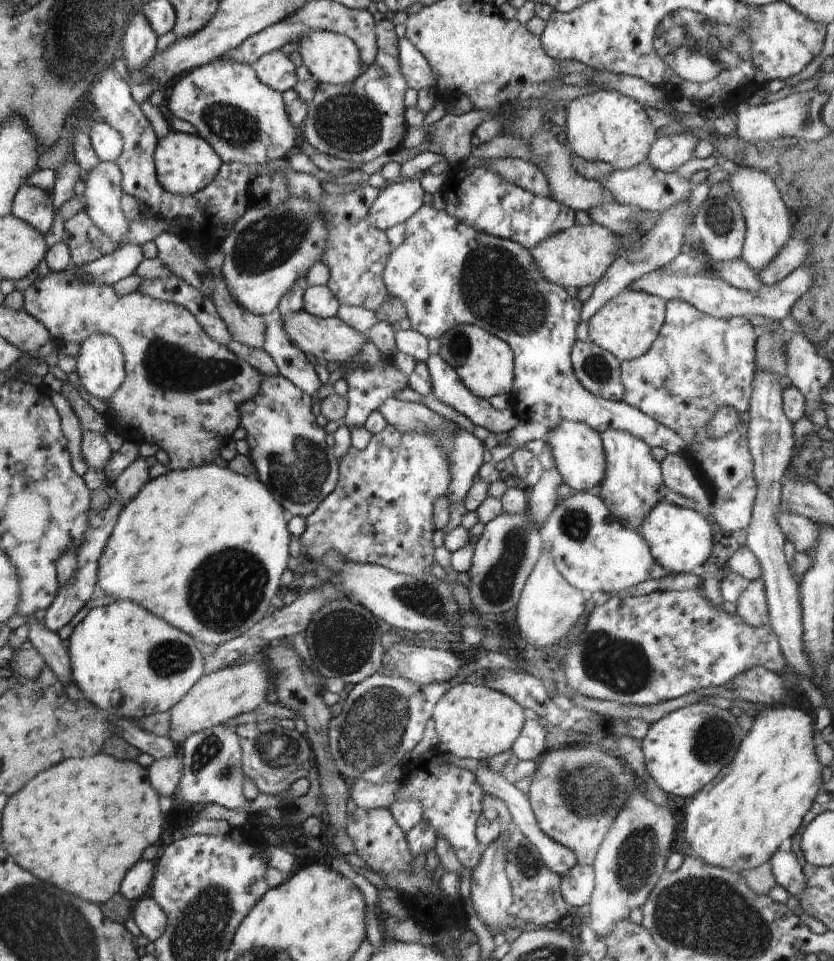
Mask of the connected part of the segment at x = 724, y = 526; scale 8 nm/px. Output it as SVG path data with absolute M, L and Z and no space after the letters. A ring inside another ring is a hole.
M680 299L666 301L665 321L646 354L640 358L622 361L621 379L624 385L623 401L638 408L650 418L656 419L666 428L678 433L695 453L693 462L699 468L692 468L699 483L710 494L713 502L711 520L718 523L723 533L746 530L757 495L754 476L754 461L747 443L747 424L749 421L749 400L753 391L755 371L755 342L758 328L747 317L717 319L705 315L689 302ZM721 407L732 407L739 414L734 440L720 440L708 435L708 422Z

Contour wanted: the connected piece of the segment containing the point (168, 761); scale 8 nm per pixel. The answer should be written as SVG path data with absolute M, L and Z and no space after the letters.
M180 750L173 757L154 761L147 771L150 784L159 796L174 798L183 773L183 756Z

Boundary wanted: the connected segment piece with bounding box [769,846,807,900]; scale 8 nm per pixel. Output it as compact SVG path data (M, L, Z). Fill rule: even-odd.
M788 846L779 848L771 856L769 861L777 884L782 886L782 888L786 890L788 896L795 896L798 900L798 897L800 897L805 892L807 880L803 872L803 868L800 866L800 863L797 861L797 858L793 855L793 852Z

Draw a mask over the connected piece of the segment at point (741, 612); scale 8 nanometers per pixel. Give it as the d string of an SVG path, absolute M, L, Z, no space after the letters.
M761 578L752 581L740 593L737 600L737 615L751 627L768 625L769 614L764 592L764 585Z

